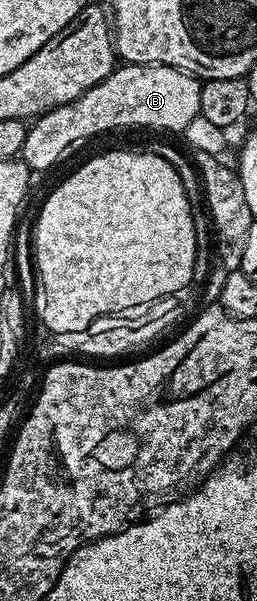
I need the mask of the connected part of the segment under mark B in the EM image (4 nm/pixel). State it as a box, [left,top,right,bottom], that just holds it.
[21,63,200,173]

